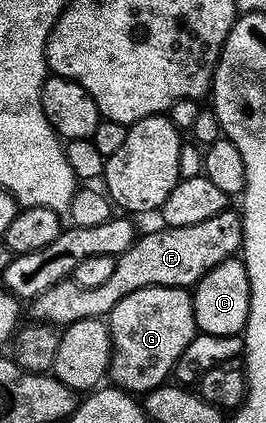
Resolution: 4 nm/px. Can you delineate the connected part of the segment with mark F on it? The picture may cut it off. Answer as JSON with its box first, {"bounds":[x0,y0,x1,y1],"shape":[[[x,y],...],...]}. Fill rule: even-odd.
{"bounds":[29,209,244,329],"shape":[[[227,209],[216,213],[216,217],[208,217],[208,221],[200,221],[196,225],[180,225],[179,227],[159,226],[159,231],[139,234],[122,255],[116,258],[116,269],[112,269],[108,281],[95,287],[85,287],[73,277],[52,285],[52,289],[44,289],[40,297],[29,300],[29,318],[39,323],[53,323],[65,329],[71,323],[85,319],[102,319],[116,309],[119,301],[124,301],[128,293],[136,293],[136,289],[149,287],[184,287],[193,288],[216,265],[235,258],[242,250],[244,225],[242,216],[237,210]]]}

